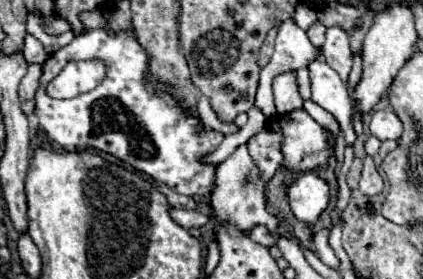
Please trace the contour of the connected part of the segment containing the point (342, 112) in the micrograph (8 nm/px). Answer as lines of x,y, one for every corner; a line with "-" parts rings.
312,61
308,67
310,67
310,81
312,81
312,101
324,107
326,111
332,111
332,115
340,121
340,125
346,131
346,141
354,143
356,133
350,121
354,101
350,97
346,83
324,61

